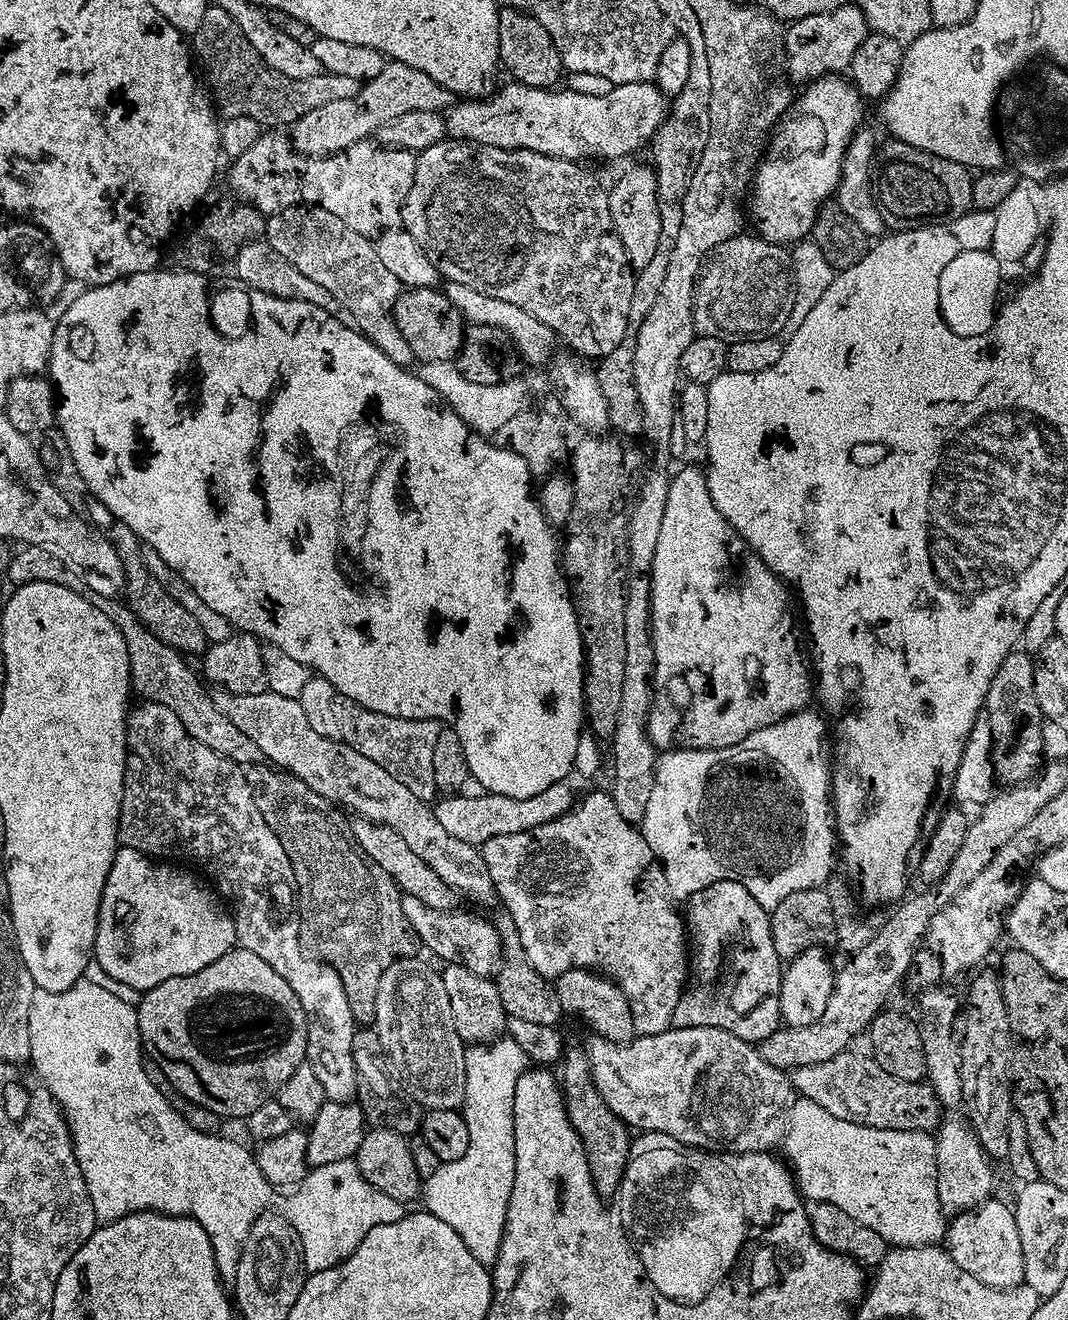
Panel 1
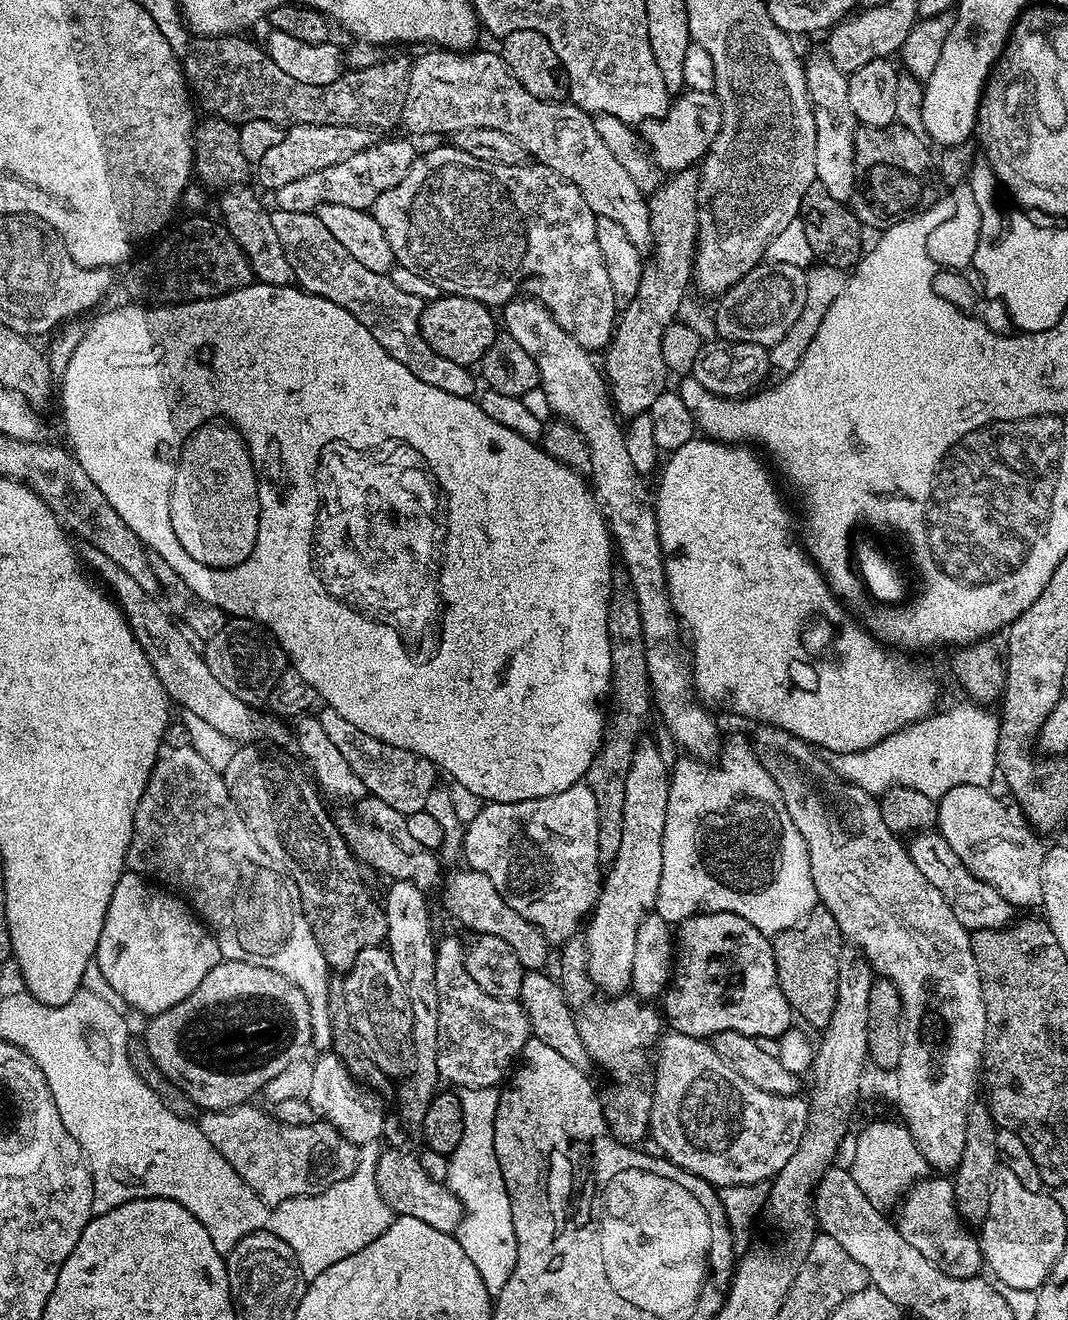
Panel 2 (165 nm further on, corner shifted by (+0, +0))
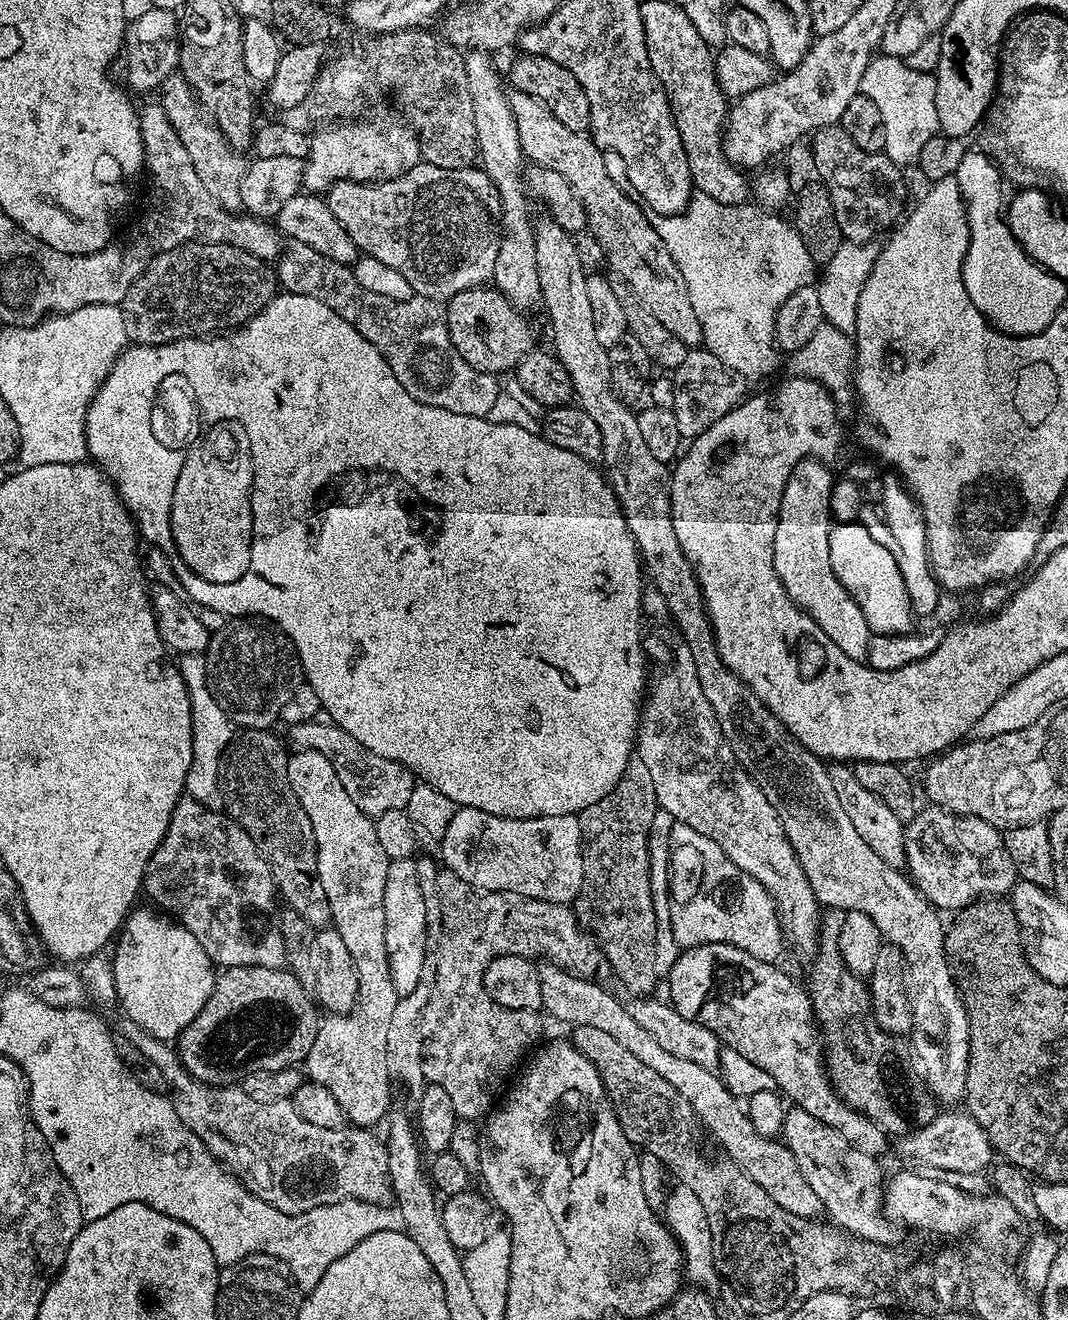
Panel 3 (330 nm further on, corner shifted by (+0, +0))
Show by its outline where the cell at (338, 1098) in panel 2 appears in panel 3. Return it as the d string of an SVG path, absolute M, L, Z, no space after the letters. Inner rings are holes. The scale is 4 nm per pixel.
M309 748L293 751L288 758L288 777L294 794L302 802L310 818L318 854L317 873L320 875L324 893L328 896L328 905L332 911L331 923L342 938L342 942L346 942L346 948L350 950L356 962L356 977L360 991L356 998L356 1007L351 1012L328 1014L321 1019L320 1029L314 1038L314 1046L310 1046L310 1054L306 1061L306 1076L309 1081L330 1090L335 1101L341 1106L345 1121L349 1125L371 1129L376 1126L372 1124L378 1123L380 1119L383 1121L389 1115L392 1107L390 1080L386 1070L386 1032L398 997L386 958L384 895L386 870L390 861L386 850L382 850L382 842L378 842L373 817L367 816L358 808L354 798L350 798L326 754Z

